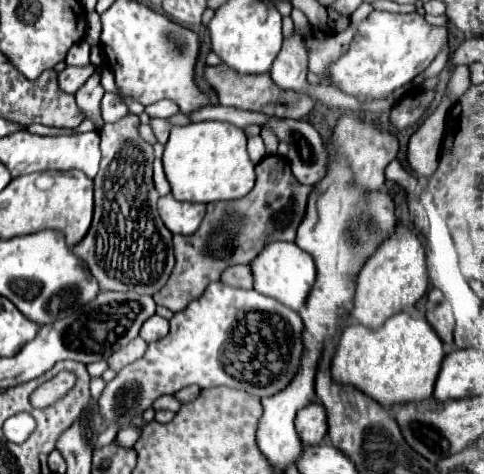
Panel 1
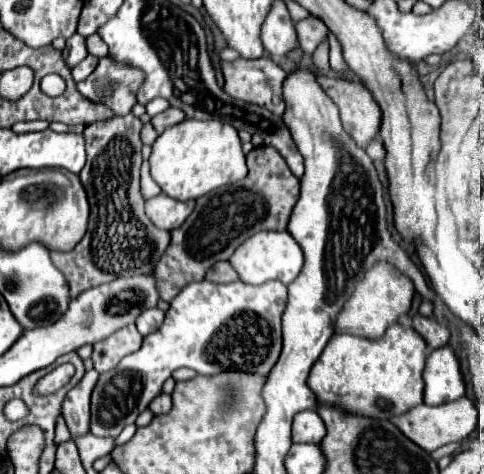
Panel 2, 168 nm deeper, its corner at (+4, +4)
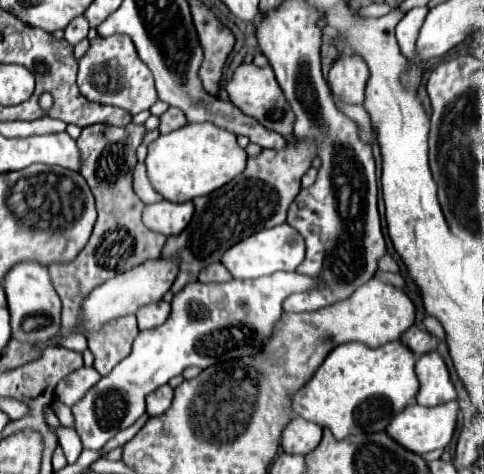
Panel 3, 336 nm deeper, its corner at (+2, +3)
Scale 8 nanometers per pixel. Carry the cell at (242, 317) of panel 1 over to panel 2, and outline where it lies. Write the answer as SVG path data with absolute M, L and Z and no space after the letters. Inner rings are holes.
M208 280L186 284L186 288L182 288L182 290L178 292L178 296L174 296L174 300L170 302L170 308L168 308L168 312L166 312L166 318L164 318L162 326L160 326L154 334L144 336L144 342L142 342L140 350L138 350L138 352L132 352L130 356L124 356L124 358L120 360L120 364L118 364L116 368L112 368L110 372L100 374L98 384L94 386L94 392L92 392L92 406L90 406L90 432L96 434L96 436L110 436L110 438L116 438L116 436L122 432L122 428L128 426L128 424L134 424L136 416L148 408L150 400L156 398L156 396L162 392L162 384L172 376L172 372L178 370L178 368L184 368L184 366L196 370L198 374L206 374L206 376L210 376L210 374L220 374L220 372L224 372L224 370L242 370L242 372L256 372L256 374L266 376L266 374L272 370L272 366L276 364L276 360L278 360L278 356L280 356L280 350L282 350L280 316L282 316L284 308L286 308L286 286L284 286L280 280L270 280L270 282L260 284L260 286L250 286L250 284L240 282L240 280L238 280L238 282L230 282L230 284L214 284L214 282L208 282Z

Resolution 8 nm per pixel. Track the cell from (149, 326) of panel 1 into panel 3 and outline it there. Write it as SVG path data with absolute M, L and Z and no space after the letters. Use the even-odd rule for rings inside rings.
M160 301L156 305L146 305L144 309L140 309L140 313L136 313L138 317L138 329L152 329L160 323L164 323L170 315L170 305L166 301Z

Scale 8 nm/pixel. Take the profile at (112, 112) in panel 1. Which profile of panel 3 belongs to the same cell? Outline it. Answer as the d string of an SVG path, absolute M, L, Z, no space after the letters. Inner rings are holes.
M96 37L90 41L88 53L80 61L78 89L88 101L116 105L132 115L150 109L158 101L152 71L140 61L128 37Z

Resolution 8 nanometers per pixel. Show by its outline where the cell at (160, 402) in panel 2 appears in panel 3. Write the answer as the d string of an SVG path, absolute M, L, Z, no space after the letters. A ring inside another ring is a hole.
M162 385L162 389L156 389L154 393L150 393L146 397L146 413L150 417L162 415L170 407L170 403L172 403L172 393L174 391L172 391L170 385Z

